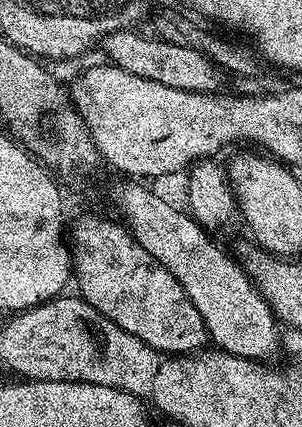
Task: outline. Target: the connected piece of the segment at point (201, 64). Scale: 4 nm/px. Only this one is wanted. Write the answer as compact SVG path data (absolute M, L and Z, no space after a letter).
M125 29L110 33L103 39L102 48L111 66L126 69L126 73L134 73L134 77L146 77L146 81L158 81L158 85L170 85L170 89L209 93L221 90L222 71L205 55L186 49L184 45L170 45L170 41L162 41L151 34L139 35L138 32L136 29Z

